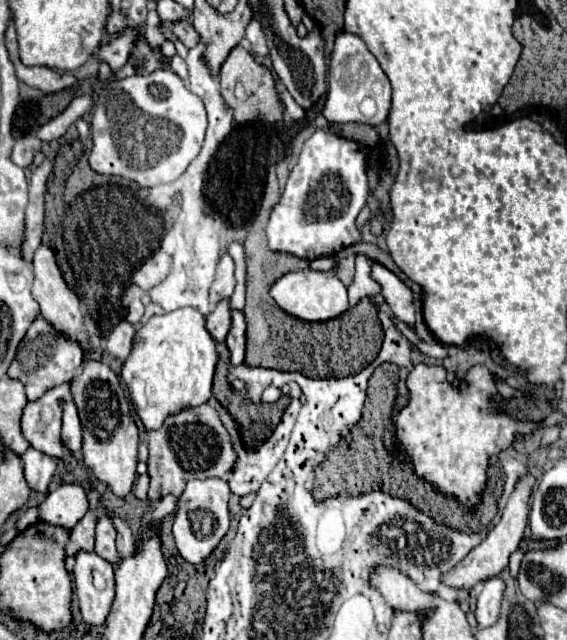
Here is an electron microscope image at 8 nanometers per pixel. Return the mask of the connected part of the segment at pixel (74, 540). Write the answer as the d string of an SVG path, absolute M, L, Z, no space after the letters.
M93 509L87 511L87 515L73 527L67 543L65 543L65 555L73 557L77 551L93 551L95 545L95 513Z

